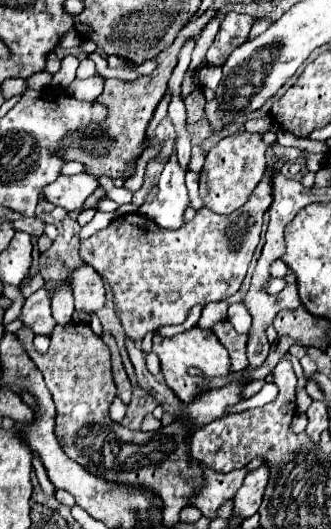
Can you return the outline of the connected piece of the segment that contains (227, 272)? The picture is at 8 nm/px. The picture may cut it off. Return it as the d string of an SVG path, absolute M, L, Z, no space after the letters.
M272 156L262 182L254 188L254 194L248 198L248 202L240 210L236 210L234 214L226 218L202 208L196 212L196 218L192 222L186 222L180 230L164 230L156 222L150 222L148 218L144 218L142 214L126 214L126 216L116 218L108 228L80 242L78 254L82 262L90 264L112 288L116 314L128 338L142 340L148 332L156 332L160 326L180 324L186 320L194 304L204 306L208 302L224 300L240 288L246 276L248 264L252 260L252 254L260 240L262 216L272 204L272 172L280 168L284 162L286 162L284 158Z

